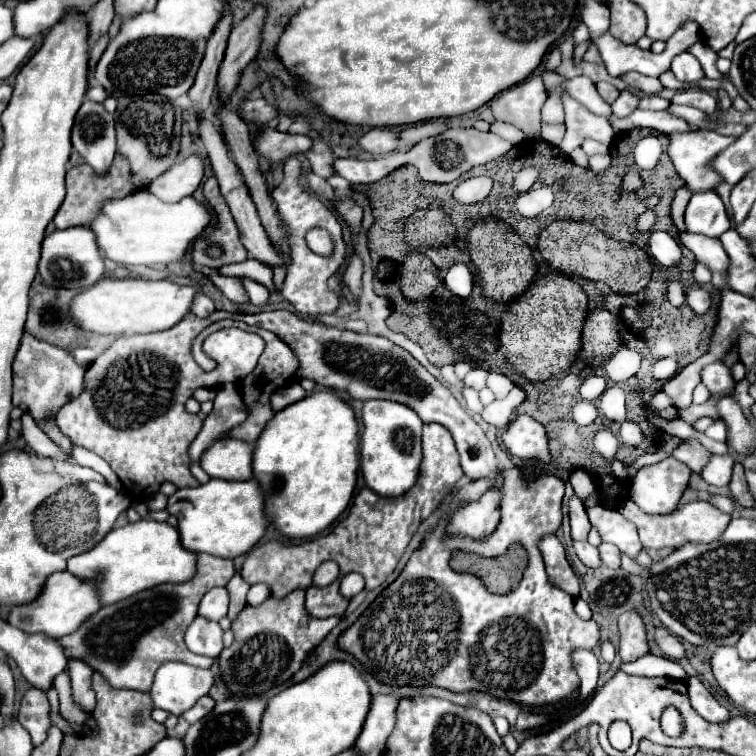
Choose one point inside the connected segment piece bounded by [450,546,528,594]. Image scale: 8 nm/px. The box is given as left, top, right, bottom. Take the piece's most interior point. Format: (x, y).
(501, 575)

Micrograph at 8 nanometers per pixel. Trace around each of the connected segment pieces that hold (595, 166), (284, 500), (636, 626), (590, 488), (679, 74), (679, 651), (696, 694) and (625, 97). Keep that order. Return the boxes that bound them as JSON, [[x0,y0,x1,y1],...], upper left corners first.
[[588,154,610,174],[252,390,360,540],[618,612,648,662],[570,470,596,500],[672,52,704,82],[654,628,686,658],[688,678,730,722],[612,90,640,118]]

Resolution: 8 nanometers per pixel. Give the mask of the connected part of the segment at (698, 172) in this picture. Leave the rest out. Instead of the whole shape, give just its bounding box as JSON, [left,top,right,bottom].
[670,130,736,192]

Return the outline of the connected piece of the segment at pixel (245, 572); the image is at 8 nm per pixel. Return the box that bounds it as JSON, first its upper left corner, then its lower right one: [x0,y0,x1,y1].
[240,422,464,618]

